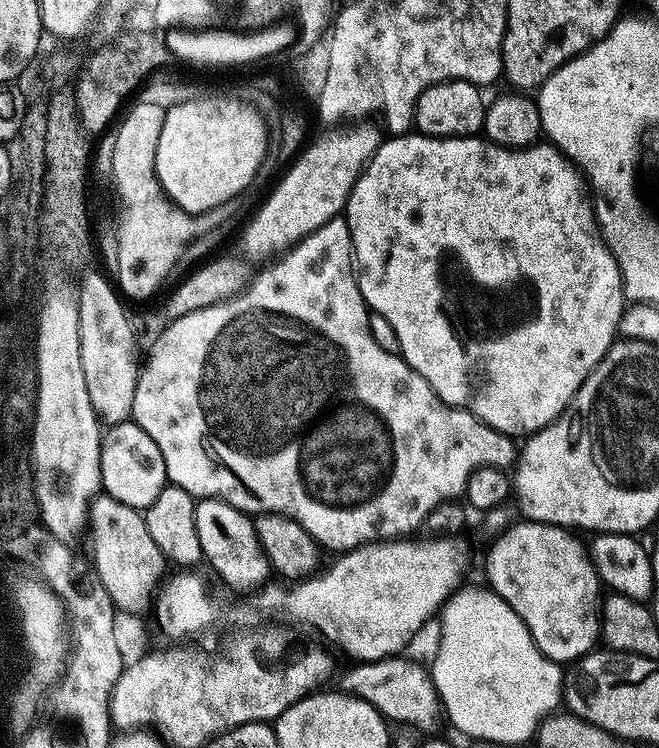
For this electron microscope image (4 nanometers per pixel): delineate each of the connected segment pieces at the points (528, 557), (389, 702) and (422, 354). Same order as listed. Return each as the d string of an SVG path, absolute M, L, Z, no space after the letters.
M527 518L513 523L511 528L499 533L488 552L484 568L488 571L487 583L526 622L534 642L546 658L564 666L588 655L597 647L600 635L600 610L602 607L602 581L592 564L589 549L579 540L579 535L558 524L543 524Z
M403 655L399 656L388 656L385 660L365 660L363 662L357 663L355 666L356 668L348 668L345 670L344 673L340 676L340 684L338 684L339 691L349 693L353 696L356 696L360 700L365 700L366 702L370 702L374 705L378 711L380 712L381 716L384 717L385 720L389 722L395 722L395 720L404 720L400 722L407 722L409 725L412 726L425 726L424 724L432 724L435 722L436 719L441 719L442 716L442 709L440 706L440 695L436 693L436 687L434 686L434 682L432 681L429 669L427 667L424 668L420 664L415 664L412 660L404 660L405 657Z
M396 134L388 139L385 139L381 143L378 151L372 155L372 161L365 166L359 178L356 179L356 185L350 194L346 209L348 229L352 235L354 264L358 269L362 298L368 304L371 311L382 314L382 318L386 318L386 322L390 322L390 326L394 326L394 334L398 334L398 342L400 343L399 355L403 356L405 362L415 372L422 374L422 378L426 378L426 382L436 391L440 400L444 400L454 408L464 408L467 412L473 412L484 424L489 424L494 430L504 432L510 437L527 438L532 433L542 430L547 424L552 424L558 417L564 415L568 404L578 394L582 382L586 382L588 375L595 370L598 362L602 362L602 358L608 353L610 346L617 339L620 330L620 319L626 307L624 287L622 286L622 278L618 270L618 262L614 258L614 254L610 254L610 250L604 245L604 239L600 237L596 226L596 214L592 211L590 189L580 169L572 161L567 160L550 142L537 142L530 148L503 148L492 143L487 138L481 138L479 135L451 136L443 140L437 136Z

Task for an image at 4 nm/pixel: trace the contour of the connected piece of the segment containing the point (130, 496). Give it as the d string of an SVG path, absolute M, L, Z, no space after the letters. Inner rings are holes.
M131 419L113 424L103 433L100 441L100 483L107 495L137 510L150 507L154 498L162 494L164 485L169 483L166 462L162 462L162 450L158 450L158 446L154 446L154 438L150 438L150 434L146 434L146 430L142 430Z

